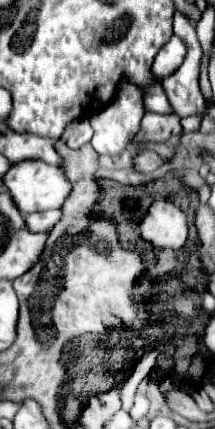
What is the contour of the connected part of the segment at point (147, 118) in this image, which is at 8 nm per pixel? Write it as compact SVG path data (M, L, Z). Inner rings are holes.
M146 112L142 118L142 126L140 126L138 134L134 136L134 142L140 142L140 140L162 142L162 140L168 140L170 136L176 136L180 132L182 132L180 116Z

